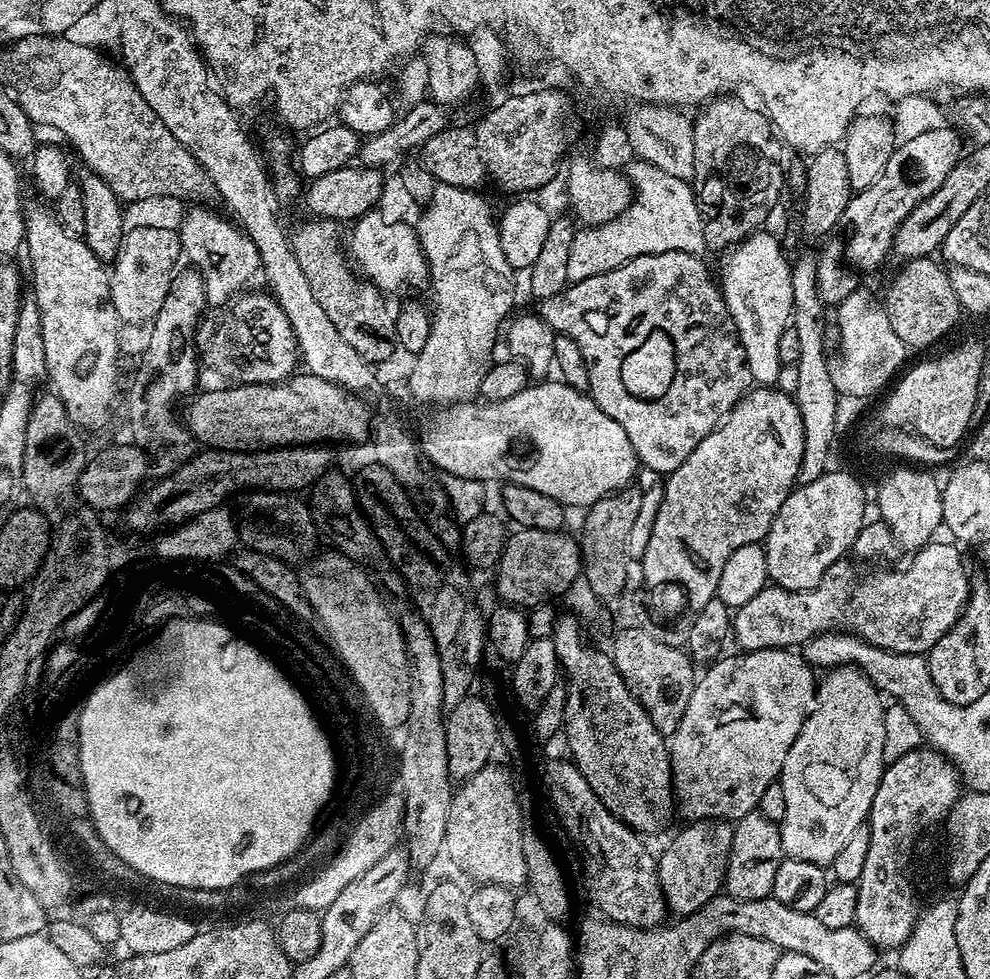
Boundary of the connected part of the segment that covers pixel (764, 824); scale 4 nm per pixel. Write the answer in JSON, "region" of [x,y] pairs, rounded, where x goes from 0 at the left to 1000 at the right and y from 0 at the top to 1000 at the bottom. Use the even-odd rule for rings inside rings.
{"region":[[[765,827],[742,839],[741,845],[743,851],[735,873],[735,888],[731,894],[734,914],[751,919],[779,915],[788,882],[794,877],[788,842],[776,836],[769,827]]]}

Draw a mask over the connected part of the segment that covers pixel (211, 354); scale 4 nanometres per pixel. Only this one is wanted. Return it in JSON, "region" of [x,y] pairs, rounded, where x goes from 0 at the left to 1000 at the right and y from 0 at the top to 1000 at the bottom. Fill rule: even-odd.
{"region":[[[251,296],[239,301],[229,316],[231,319],[219,331],[210,325],[203,326],[196,350],[207,377],[215,376],[216,379],[231,384],[234,387],[231,389],[244,392],[279,392],[280,389],[288,388],[300,379],[301,356],[294,322],[287,318],[275,300],[263,297]]]}

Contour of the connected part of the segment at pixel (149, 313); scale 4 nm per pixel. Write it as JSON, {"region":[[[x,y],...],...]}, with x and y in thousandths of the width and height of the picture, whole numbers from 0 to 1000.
{"region":[[[158,229],[130,232],[121,244],[117,265],[112,267],[109,279],[109,295],[117,324],[126,332],[148,332],[156,326],[160,317],[164,317],[164,308],[174,291],[172,279],[179,273],[178,265],[183,261],[182,243],[175,234],[173,237]]]}

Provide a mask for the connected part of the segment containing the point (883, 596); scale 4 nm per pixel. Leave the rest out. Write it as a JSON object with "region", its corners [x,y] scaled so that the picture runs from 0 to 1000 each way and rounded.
{"region":[[[957,555],[936,556],[913,581],[868,584],[858,574],[849,574],[838,578],[835,590],[822,601],[803,604],[775,599],[742,626],[742,653],[747,653],[746,661],[753,666],[771,662],[800,664],[830,646],[856,644],[907,668],[936,668],[947,652],[968,635],[983,599],[971,561]]]}

